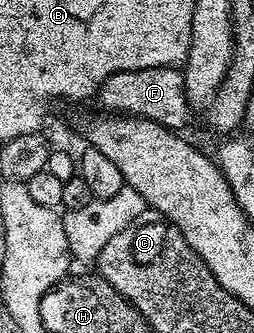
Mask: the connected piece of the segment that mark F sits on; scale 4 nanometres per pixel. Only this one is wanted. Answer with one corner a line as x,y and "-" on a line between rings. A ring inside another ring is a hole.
171,66
162,68
142,68
112,74
98,88
98,98
105,111
131,114
137,118
149,118
168,129
179,131
184,117
190,111
190,103
184,94
184,75

